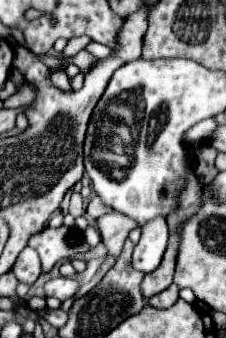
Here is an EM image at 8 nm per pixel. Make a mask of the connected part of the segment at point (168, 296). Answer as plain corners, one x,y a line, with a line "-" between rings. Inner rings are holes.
171,284
167,290
163,290
163,292
155,294
155,296
151,296
151,298
147,298
147,304
153,306
153,308
169,308
169,306
175,304
177,298
179,298
179,288
175,284

